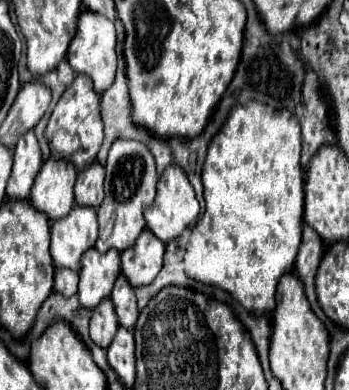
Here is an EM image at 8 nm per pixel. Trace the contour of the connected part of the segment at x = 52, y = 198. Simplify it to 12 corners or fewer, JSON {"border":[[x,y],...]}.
{"border":[[46,159],[30,203],[52,221],[74,205],[76,167]]}

